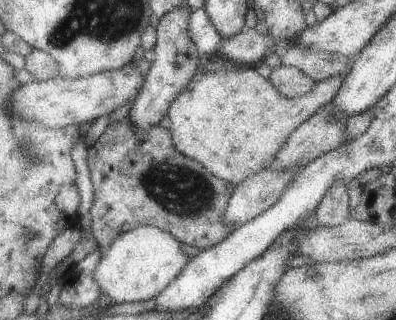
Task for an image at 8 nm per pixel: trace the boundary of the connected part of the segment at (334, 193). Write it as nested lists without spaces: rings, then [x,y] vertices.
[[[334,182],[334,186],[330,186],[315,212],[319,226],[336,227],[351,219],[347,190],[345,182]]]

